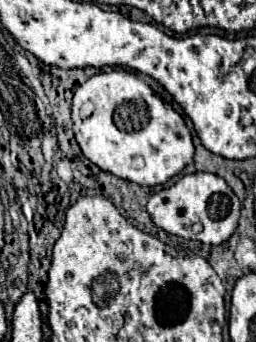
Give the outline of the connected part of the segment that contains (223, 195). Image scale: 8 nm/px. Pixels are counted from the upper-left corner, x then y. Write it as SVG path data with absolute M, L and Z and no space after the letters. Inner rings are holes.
M190 173L178 179L174 185L154 193L148 199L148 213L156 227L164 229L170 235L220 245L228 241L238 227L240 201L222 177L214 173Z

